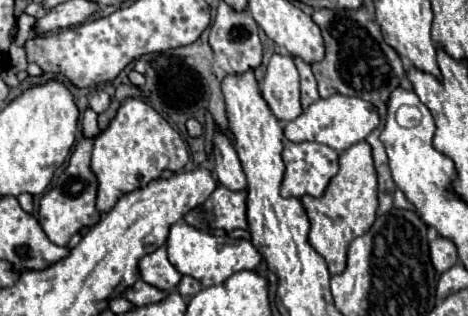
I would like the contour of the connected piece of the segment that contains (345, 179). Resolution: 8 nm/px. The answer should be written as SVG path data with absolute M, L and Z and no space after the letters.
M357 142L339 154L339 172L331 178L323 196L303 196L301 198L307 216L311 220L309 242L325 258L331 274L341 274L345 270L347 248L353 238L365 234L375 222L377 212L377 172L373 164L371 146L367 142Z

